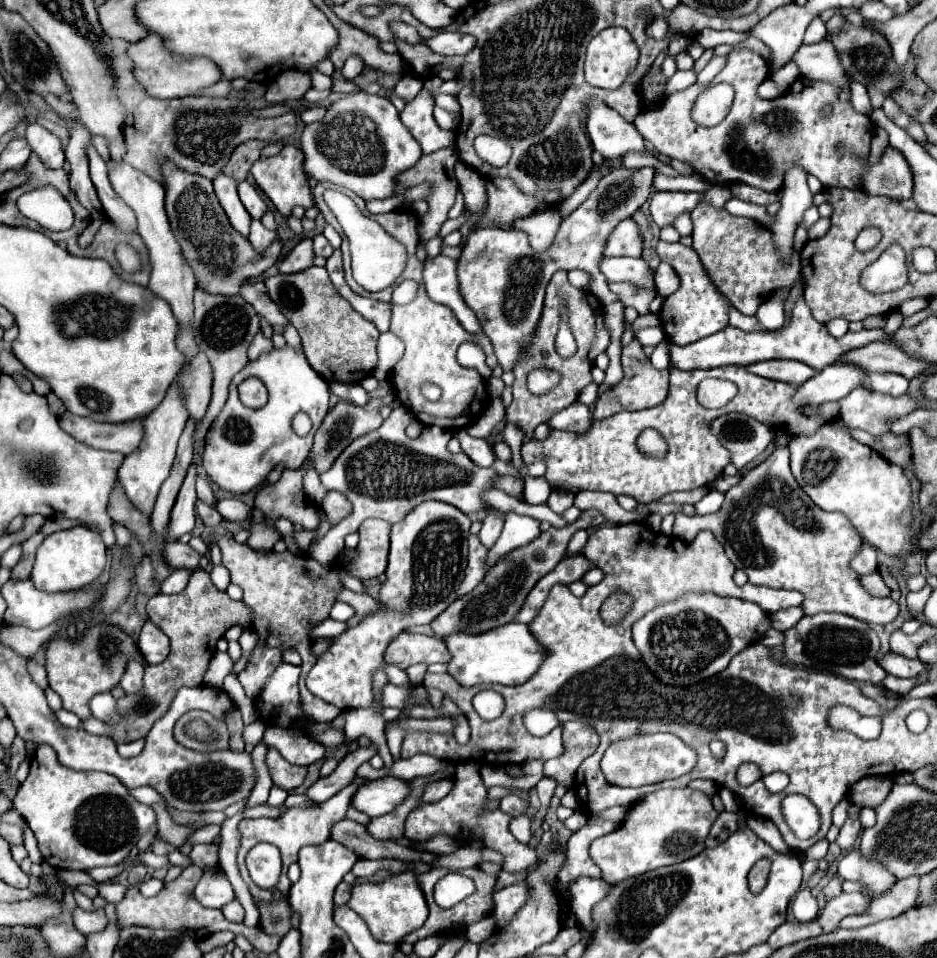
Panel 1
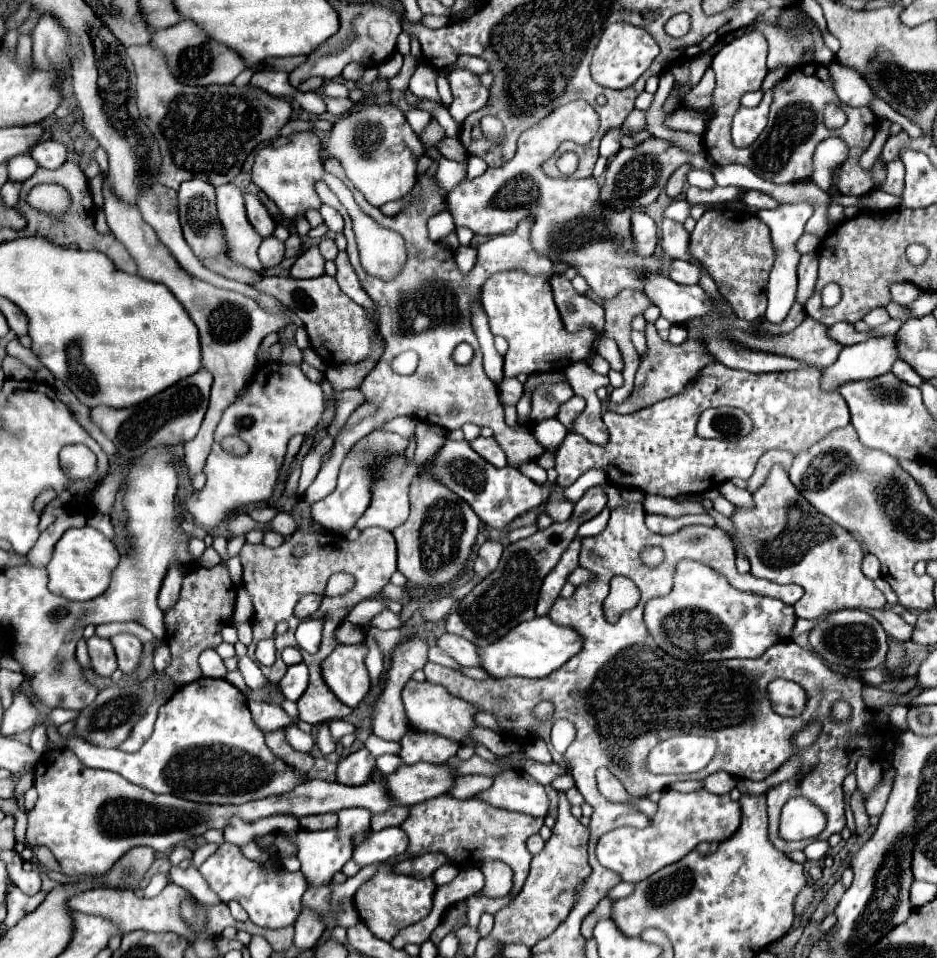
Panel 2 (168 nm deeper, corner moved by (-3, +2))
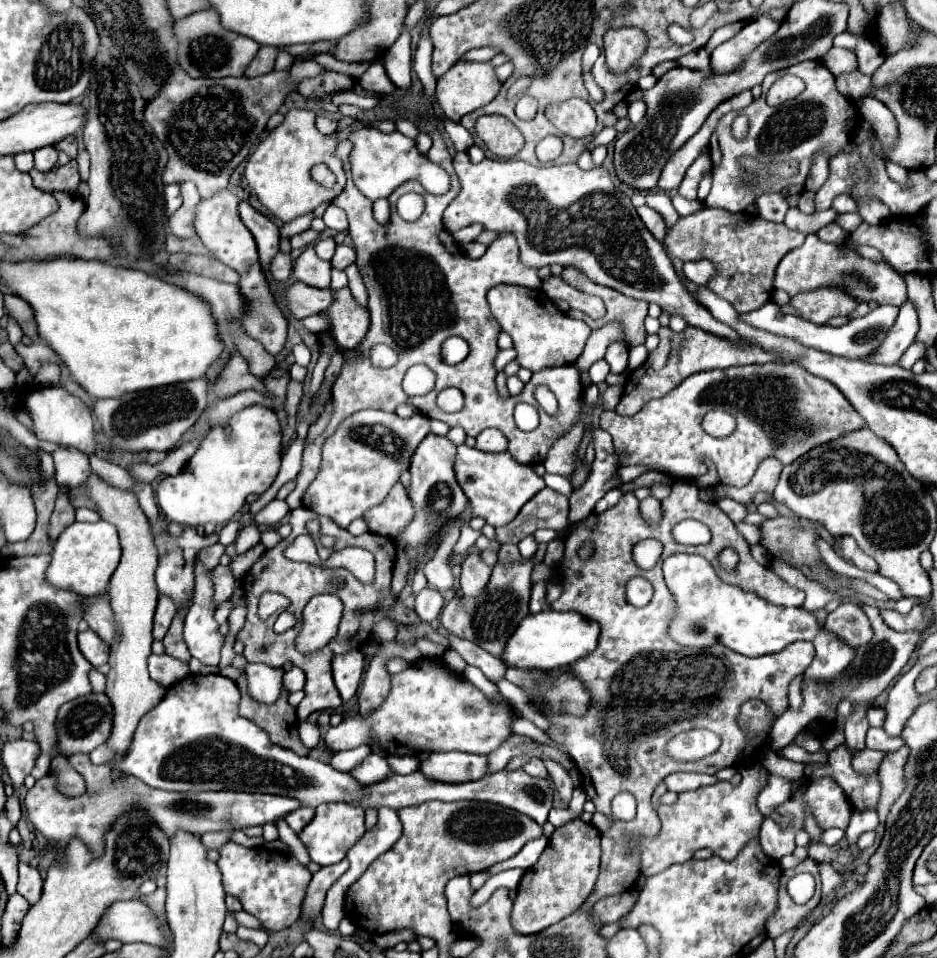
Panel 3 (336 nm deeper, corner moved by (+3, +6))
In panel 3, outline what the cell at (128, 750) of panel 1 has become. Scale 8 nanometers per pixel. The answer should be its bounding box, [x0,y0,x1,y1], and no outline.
[90,744,112,764]

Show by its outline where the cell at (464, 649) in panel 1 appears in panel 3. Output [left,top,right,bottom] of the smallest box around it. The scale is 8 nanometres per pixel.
[500,610,600,670]

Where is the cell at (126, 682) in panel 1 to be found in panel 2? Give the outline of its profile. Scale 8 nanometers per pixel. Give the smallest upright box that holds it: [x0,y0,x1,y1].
[110,632,142,674]

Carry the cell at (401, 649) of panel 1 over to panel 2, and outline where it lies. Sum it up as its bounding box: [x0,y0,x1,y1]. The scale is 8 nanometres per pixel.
[436,634,482,666]

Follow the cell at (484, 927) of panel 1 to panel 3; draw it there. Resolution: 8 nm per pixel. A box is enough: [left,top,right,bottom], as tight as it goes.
[488,836,548,876]

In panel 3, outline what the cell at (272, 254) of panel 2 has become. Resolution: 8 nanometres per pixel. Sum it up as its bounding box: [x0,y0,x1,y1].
[270,252,292,282]

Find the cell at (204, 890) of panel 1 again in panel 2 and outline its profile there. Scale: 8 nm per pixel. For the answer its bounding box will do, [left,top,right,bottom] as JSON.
[200,842,308,928]

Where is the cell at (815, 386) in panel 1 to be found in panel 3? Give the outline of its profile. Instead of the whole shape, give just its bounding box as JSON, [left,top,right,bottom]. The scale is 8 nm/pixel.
[866,302,918,364]

